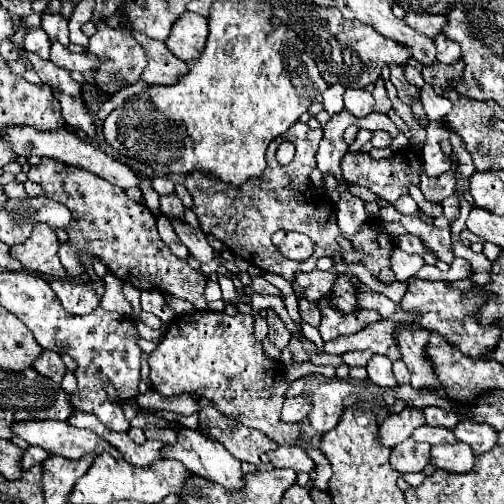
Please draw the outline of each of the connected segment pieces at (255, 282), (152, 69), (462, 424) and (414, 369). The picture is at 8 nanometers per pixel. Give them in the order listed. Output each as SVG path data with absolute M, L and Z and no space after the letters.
M254 276L252 282L250 282L250 288L256 294L276 294L276 296L282 296L282 292L276 286L272 286L268 280L264 280L262 276Z
M136 32L134 38L140 42L140 46L146 50L148 56L148 66L142 72L142 80L148 86L156 86L156 84L164 84L164 86L172 86L176 84L182 76L188 74L188 66L186 62L182 62L180 58L176 58L164 42L160 40L150 40L146 34Z
M462 418L452 432L460 442L464 442L472 448L474 456L488 452L498 440L498 434L494 432L494 428L490 428L488 424L478 424L468 418Z
M402 332L398 334L398 348L402 352L402 360L406 362L410 370L410 384L414 388L432 388L440 396L444 396L444 390L438 382L438 376L434 374L432 362L428 360L428 354L424 346L428 344L430 334L428 332Z

